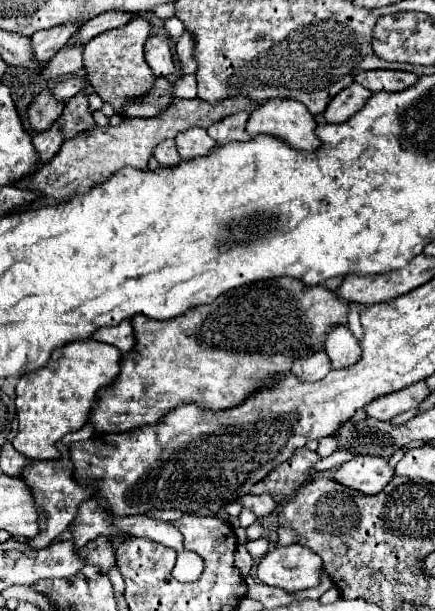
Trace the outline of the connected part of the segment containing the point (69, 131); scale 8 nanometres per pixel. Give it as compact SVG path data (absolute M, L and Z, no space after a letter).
M79 94L75 98L71 98L71 104L65 106L61 118L59 118L61 130L65 134L65 138L73 138L75 134L89 130L95 122L91 118L91 110L89 110L89 102L87 102L87 94Z

